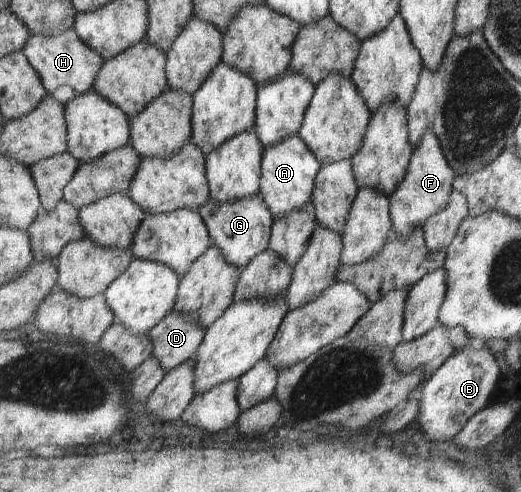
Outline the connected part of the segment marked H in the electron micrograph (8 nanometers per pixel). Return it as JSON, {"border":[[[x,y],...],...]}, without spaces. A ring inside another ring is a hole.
{"border":[[[76,29],[65,31],[57,37],[32,35],[23,52],[41,76],[48,93],[63,105],[67,105],[69,101],[73,101],[75,97],[79,97],[91,89],[95,90],[97,75],[99,75],[101,67],[105,65],[105,60],[99,55],[99,52],[93,51],[93,48],[83,41],[77,35]]]}

